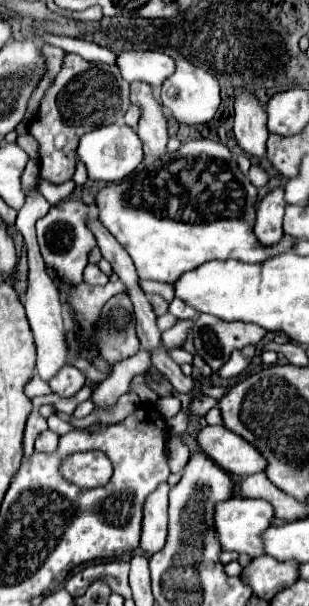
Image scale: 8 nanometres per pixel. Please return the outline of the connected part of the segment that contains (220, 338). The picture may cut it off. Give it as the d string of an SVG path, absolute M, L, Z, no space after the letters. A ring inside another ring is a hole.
M199 314L193 320L193 336L195 336L195 346L197 346L197 354L217 372L231 356L233 350L241 350L249 344L259 344L265 338L267 330L257 326L257 324L247 324L247 322L225 322L219 320L211 314Z

